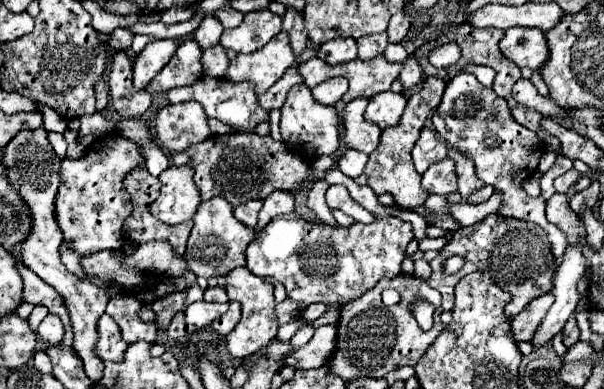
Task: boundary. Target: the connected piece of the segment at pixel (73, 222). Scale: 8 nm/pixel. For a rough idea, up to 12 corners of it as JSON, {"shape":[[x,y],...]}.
{"shape":[[121,134],[63,158],[55,218],[79,256],[123,246],[123,180],[145,164]]}

